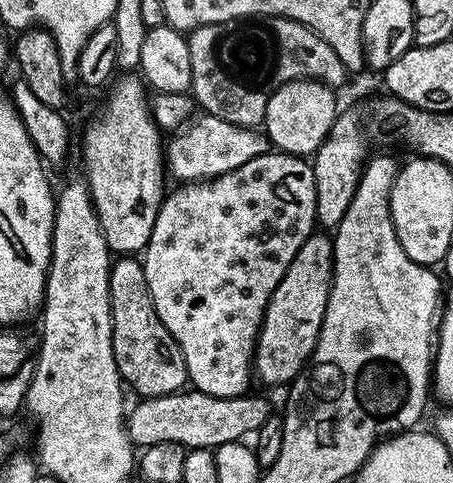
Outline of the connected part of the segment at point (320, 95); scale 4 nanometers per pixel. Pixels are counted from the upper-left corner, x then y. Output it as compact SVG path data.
M294 80L288 84L278 85L267 97L265 106L265 118L262 127L265 135L272 145L280 152L287 152L290 156L301 156L304 158L314 157L315 151L325 142L329 130L333 130L333 122L341 111L341 105L335 101L336 89L323 84L319 80Z

